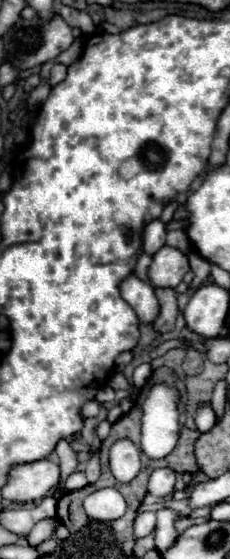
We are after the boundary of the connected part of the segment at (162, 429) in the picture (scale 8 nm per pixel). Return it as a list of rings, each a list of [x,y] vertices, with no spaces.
[[[168,382],[150,388],[142,404],[142,450],[150,458],[168,456],[178,442],[180,392]]]

